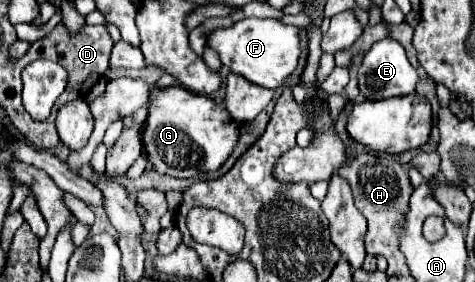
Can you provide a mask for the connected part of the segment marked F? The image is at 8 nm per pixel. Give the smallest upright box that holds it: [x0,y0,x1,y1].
[205,18,299,88]

